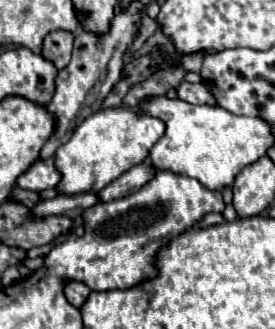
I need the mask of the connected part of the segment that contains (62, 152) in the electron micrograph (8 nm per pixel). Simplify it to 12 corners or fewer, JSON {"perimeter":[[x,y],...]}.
{"perimeter":[[97,110],[57,148],[67,196],[141,164],[163,120]]}

